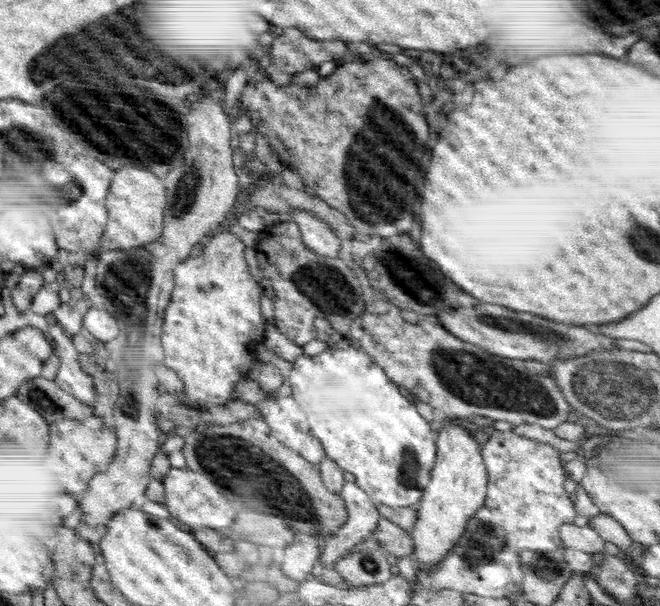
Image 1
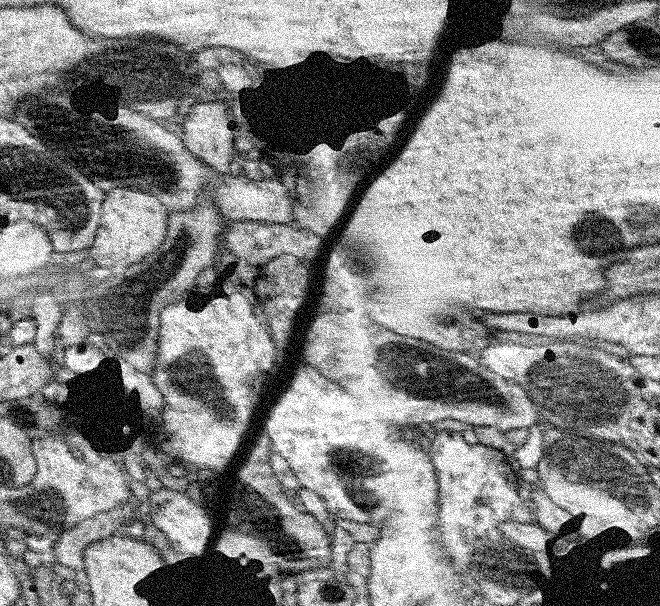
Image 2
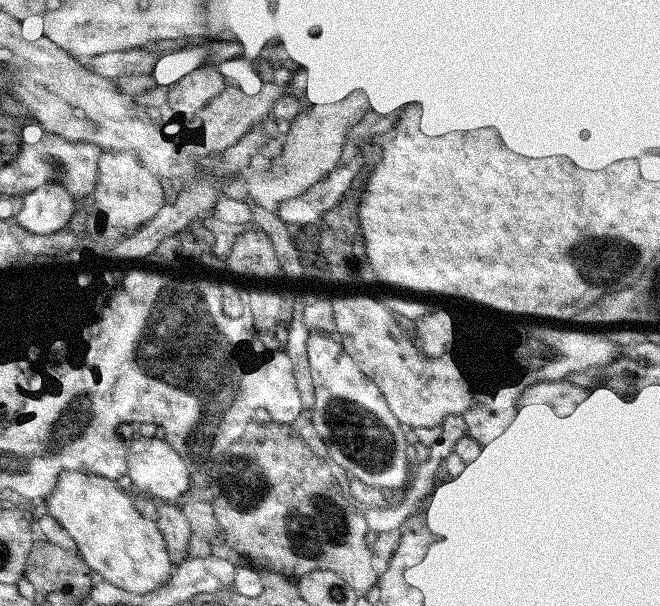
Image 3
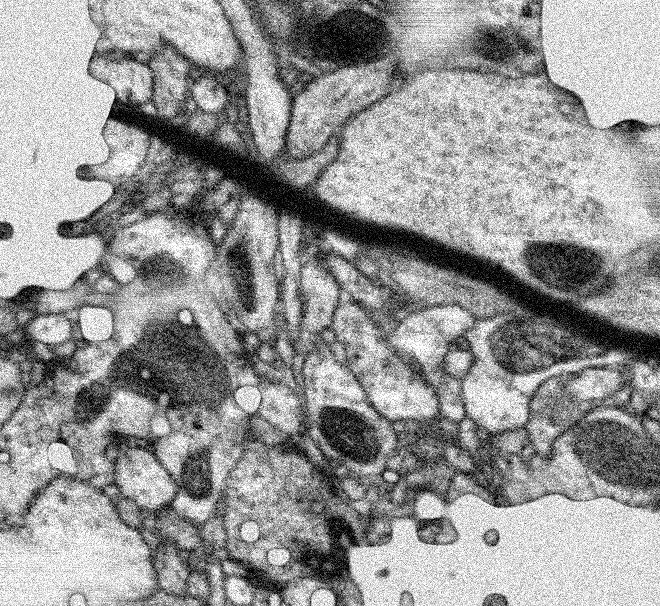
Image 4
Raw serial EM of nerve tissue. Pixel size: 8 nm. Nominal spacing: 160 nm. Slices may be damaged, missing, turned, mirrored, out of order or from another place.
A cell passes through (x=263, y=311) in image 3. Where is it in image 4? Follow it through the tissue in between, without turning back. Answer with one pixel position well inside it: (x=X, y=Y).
(x=246, y=255)

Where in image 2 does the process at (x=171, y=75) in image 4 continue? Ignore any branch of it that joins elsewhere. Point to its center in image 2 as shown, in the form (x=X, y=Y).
(x=208, y=135)

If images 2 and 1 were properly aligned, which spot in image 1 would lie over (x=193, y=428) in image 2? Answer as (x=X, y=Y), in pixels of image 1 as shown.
(x=193, y=392)

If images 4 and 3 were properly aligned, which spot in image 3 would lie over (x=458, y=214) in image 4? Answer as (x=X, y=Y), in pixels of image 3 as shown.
(x=486, y=203)

